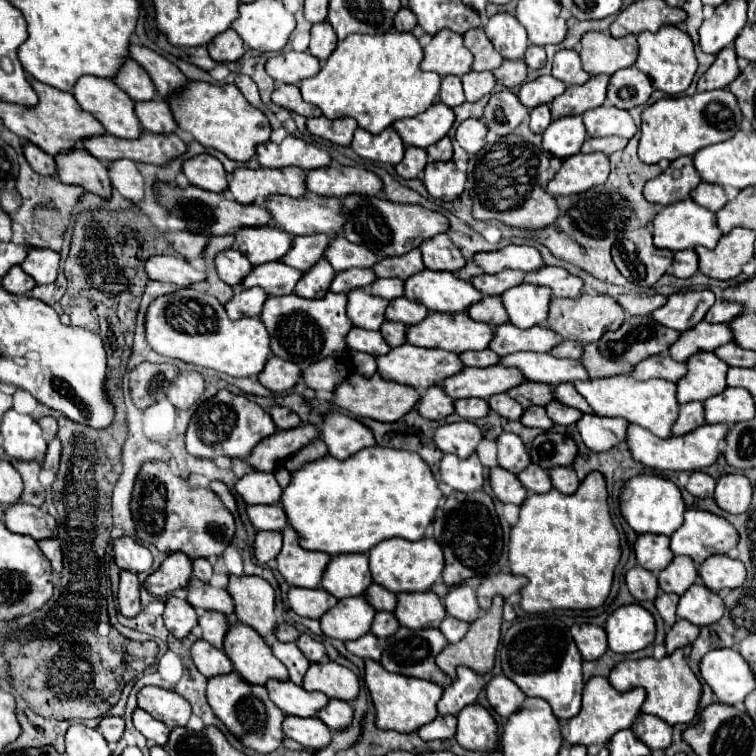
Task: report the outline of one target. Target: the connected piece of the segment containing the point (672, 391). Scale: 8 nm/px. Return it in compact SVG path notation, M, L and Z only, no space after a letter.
M610 376L596 380L578 380L574 388L580 396L590 404L594 414L598 416L620 416L630 424L638 424L650 430L658 438L668 438L674 420L678 418L678 402L676 402L676 384L668 380L648 380L638 382L630 376Z

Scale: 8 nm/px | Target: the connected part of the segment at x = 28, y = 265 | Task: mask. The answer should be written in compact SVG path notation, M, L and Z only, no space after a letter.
M28 246L26 250L28 250L28 256L22 262L22 270L28 272L36 280L36 284L54 282L58 274L60 254L50 248L36 248L36 246Z

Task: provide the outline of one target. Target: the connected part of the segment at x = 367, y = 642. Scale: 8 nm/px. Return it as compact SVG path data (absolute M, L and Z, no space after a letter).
M368 632L366 636L358 638L358 640L350 640L346 642L346 648L348 652L360 656L360 658L370 658L370 660L378 660L382 656L382 642L372 634Z

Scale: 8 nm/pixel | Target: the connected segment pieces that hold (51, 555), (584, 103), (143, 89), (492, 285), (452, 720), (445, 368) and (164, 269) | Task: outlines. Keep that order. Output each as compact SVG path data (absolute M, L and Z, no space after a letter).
M44 538L38 542L40 550L44 552L44 556L52 562L52 570L60 572L62 570L62 552L60 552L60 542L56 538Z
M592 76L586 84L580 86L568 86L564 94L554 98L550 102L550 112L552 118L564 118L564 116L576 116L586 110L598 108L606 100L606 86L608 86L608 76Z
M132 58L122 62L122 68L118 70L118 74L112 78L114 84L124 90L134 102L138 100L152 100L156 96L156 88L150 80L150 76L146 74L146 70L134 62Z
M506 270L506 272L498 272L498 274L478 274L470 280L470 284L482 292L484 296L500 296L506 288L512 288L516 284L522 284L524 280L524 272L518 270Z
M438 716L434 722L422 726L418 736L422 740L448 740L456 734L456 716Z
M408 342L392 348L384 356L374 356L374 360L376 360L376 366L378 366L378 374L382 378L394 380L398 384L414 386L414 388L430 388L434 384L440 384L446 374L454 374L454 372L462 370L462 362L458 360L458 354L452 354L452 352L446 352L446 350L420 348L420 346L412 346Z
M152 256L146 260L144 268L152 280L172 282L180 288L190 286L190 284L206 278L206 274L196 270L188 260L176 258L176 256Z

